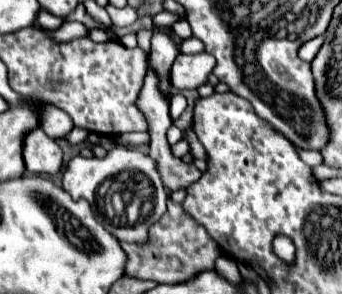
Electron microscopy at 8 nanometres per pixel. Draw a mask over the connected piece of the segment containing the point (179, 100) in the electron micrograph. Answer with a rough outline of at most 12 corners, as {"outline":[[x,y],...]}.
{"outline":[[181,93],[171,97],[171,117],[177,119],[187,107]]}

